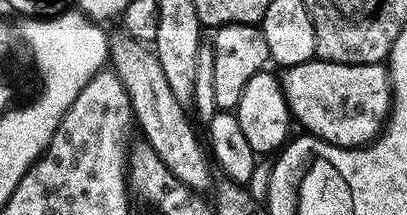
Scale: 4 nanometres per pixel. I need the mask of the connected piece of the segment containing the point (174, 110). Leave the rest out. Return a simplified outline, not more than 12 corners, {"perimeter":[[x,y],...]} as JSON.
{"perimeter":[[109,40],[142,139],[186,188],[213,188],[188,109],[146,43]]}

